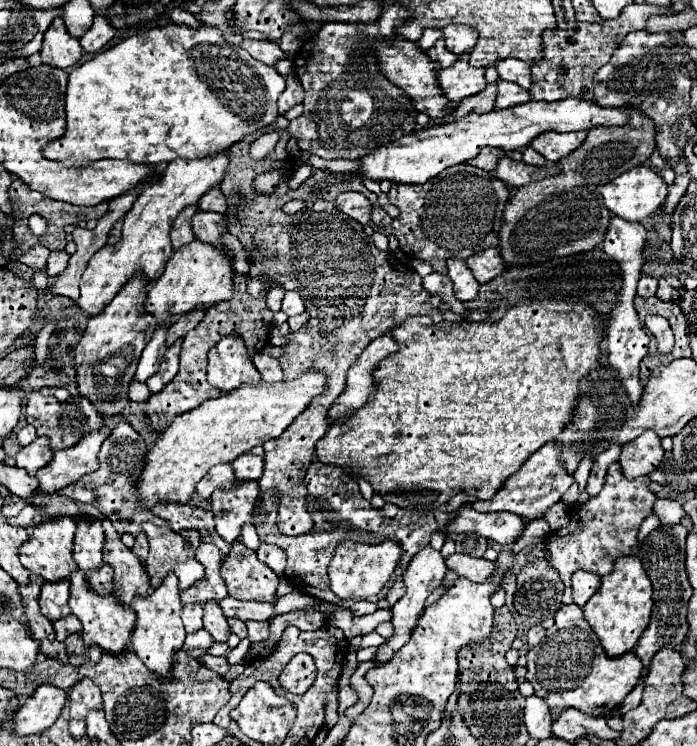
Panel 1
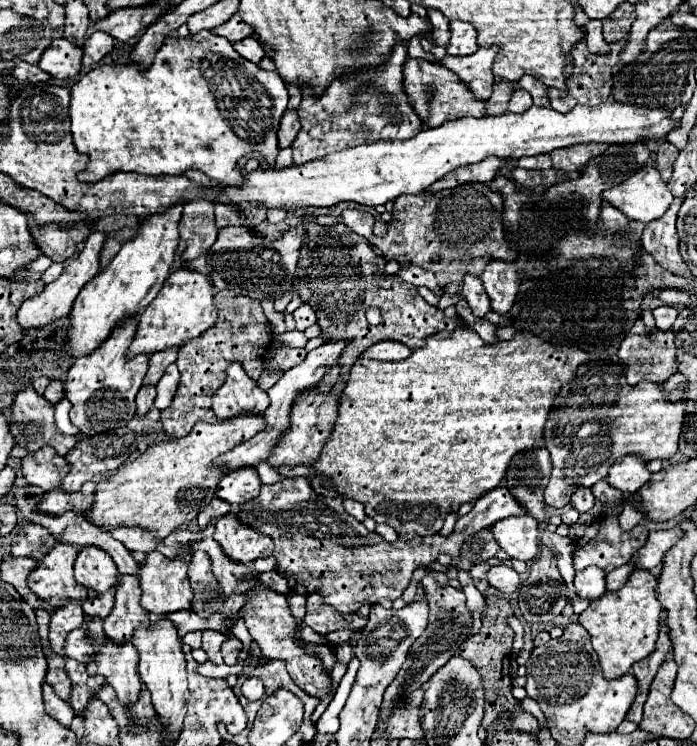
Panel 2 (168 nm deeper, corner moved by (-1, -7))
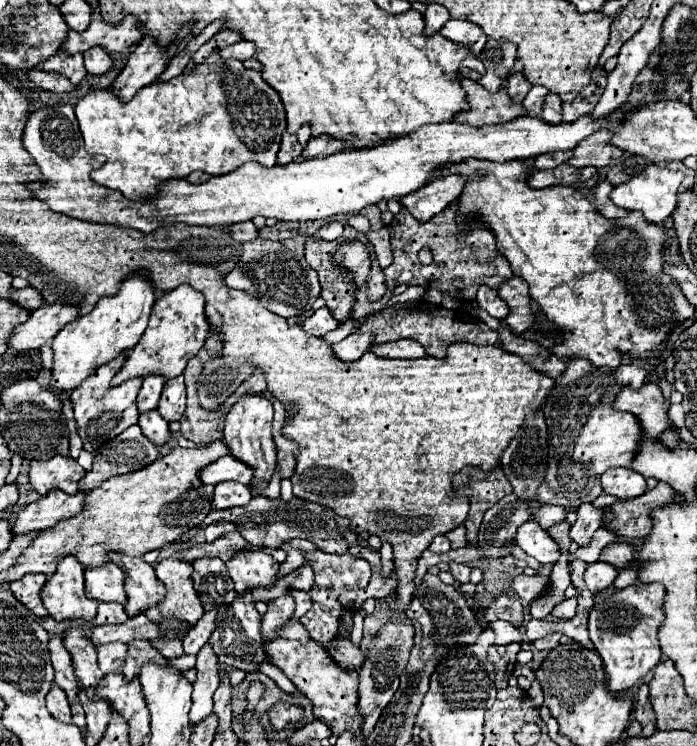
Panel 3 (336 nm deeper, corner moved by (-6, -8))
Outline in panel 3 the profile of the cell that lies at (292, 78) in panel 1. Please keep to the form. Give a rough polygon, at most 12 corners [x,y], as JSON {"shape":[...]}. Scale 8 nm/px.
{"shape":[[284,132],[278,164],[292,162],[302,152],[296,134]]}

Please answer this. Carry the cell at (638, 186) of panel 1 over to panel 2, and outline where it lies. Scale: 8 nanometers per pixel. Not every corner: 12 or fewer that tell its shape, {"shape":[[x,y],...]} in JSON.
{"shape":[[651,165],[607,189],[629,219],[659,219],[673,203]]}

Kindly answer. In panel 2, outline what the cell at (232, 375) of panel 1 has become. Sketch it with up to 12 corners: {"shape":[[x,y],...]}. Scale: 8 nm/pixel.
{"shape":[[239,363],[213,395],[217,419],[261,415],[269,397]]}

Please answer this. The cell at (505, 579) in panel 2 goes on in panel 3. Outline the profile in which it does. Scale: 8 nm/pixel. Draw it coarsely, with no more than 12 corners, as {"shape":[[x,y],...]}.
{"shape":[[518,574],[514,592],[532,602],[546,588],[544,576]]}

